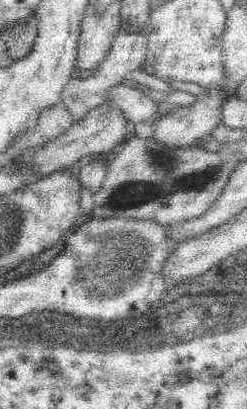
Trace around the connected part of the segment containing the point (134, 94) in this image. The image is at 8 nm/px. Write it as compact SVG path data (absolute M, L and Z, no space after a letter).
M129 82L116 83L106 93L106 104L108 108L120 111L124 119L136 124L147 121L152 124L154 119L154 105L156 102L145 96L142 92L131 87Z

